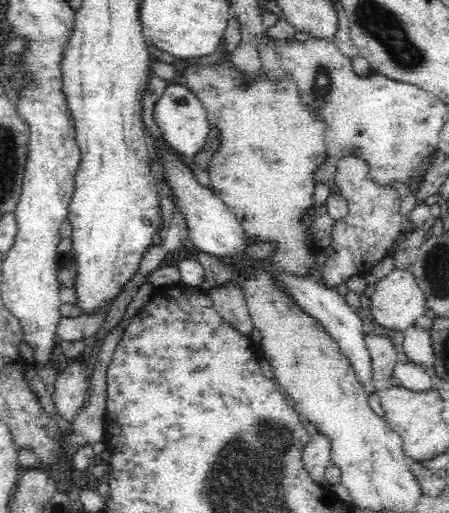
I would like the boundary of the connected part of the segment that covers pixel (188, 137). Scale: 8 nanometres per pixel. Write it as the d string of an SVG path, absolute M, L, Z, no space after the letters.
M169 85L155 105L154 119L163 133L164 141L171 144L179 153L189 159L194 158L206 144L212 129L200 99L183 85Z

